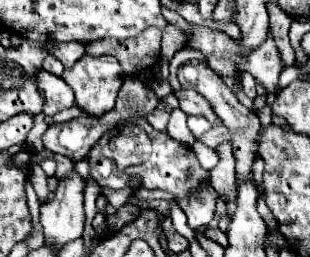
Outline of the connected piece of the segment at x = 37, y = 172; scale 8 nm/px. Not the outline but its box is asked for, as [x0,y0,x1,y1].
[30,165,48,199]

